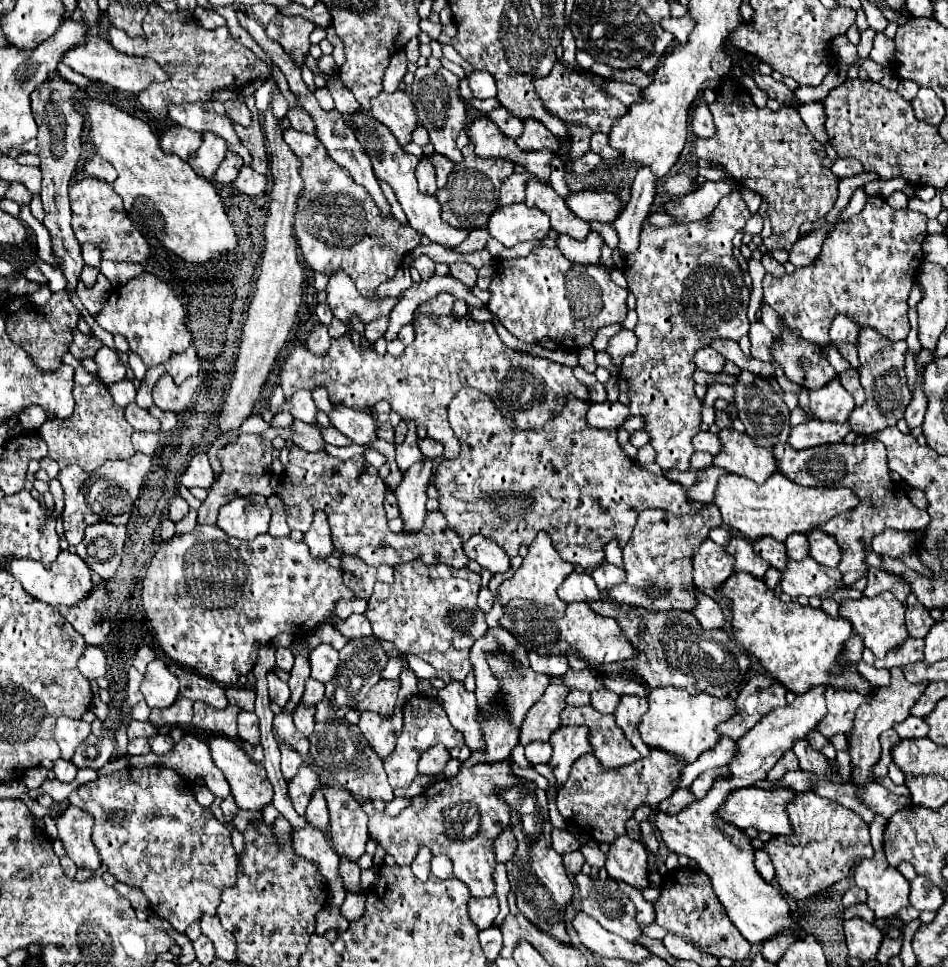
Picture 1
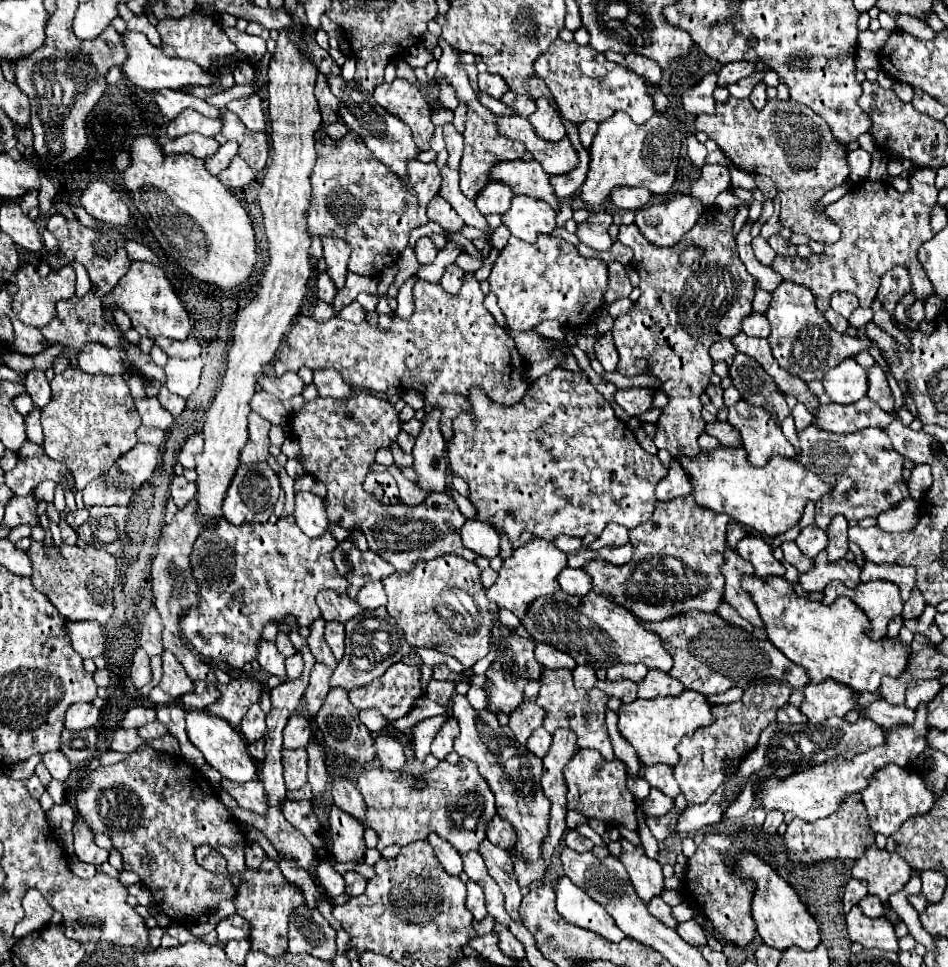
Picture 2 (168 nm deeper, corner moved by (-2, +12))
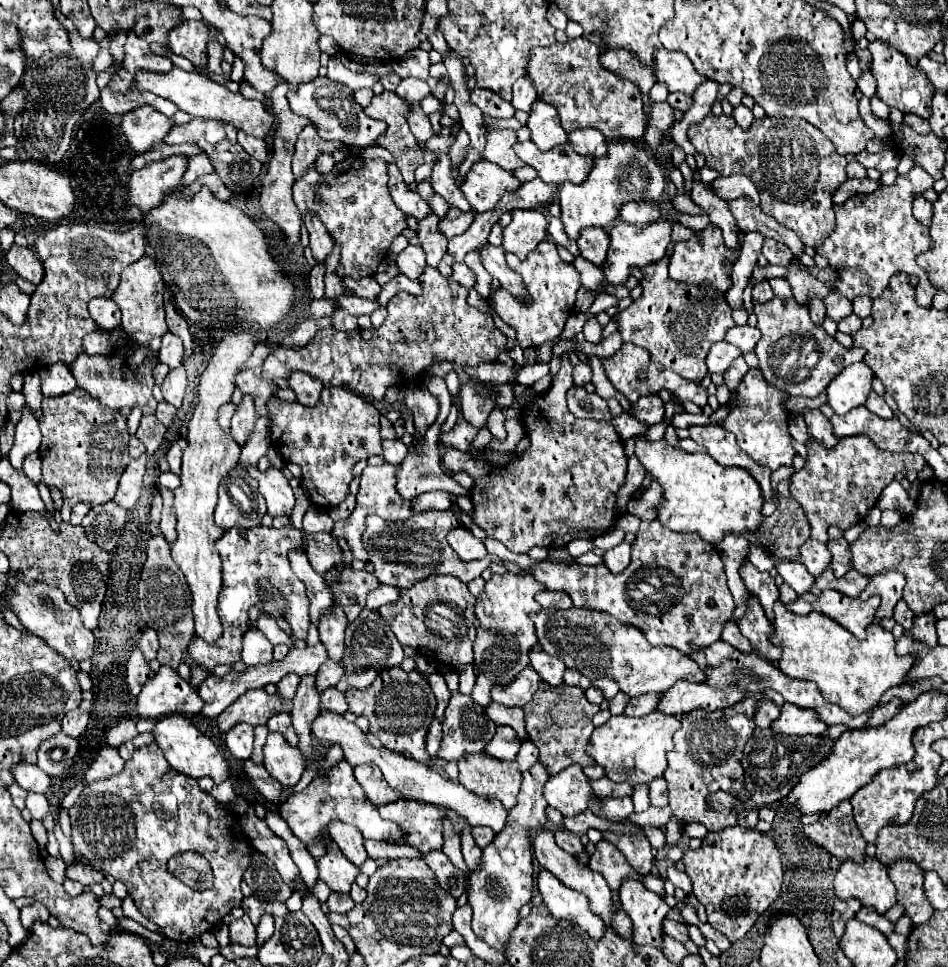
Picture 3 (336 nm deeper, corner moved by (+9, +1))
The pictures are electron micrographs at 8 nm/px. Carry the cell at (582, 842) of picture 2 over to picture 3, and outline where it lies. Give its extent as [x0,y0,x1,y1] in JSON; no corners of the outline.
[554,830,584,854]

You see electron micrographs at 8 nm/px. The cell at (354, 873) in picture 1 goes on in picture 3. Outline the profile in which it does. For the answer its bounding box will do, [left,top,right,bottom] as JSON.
[326,892,354,914]

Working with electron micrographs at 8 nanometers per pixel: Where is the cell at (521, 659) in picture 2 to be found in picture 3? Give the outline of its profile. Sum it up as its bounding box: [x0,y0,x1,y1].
[492,666,540,706]

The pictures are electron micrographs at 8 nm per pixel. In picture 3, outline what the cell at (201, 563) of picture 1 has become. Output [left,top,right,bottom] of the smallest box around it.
[188,524,310,670]

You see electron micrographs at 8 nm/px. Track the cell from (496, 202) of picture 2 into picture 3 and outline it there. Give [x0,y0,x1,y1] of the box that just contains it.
[438,208,476,240]

